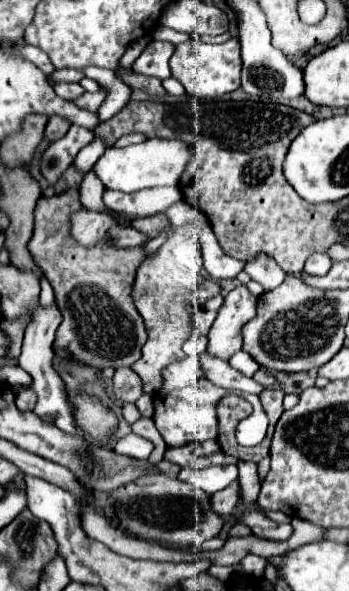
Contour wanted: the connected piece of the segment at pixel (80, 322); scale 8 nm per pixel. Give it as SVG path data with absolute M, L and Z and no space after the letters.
M68 189L62 195L40 197L34 211L34 235L28 243L34 263L44 271L54 289L56 303L62 309L62 323L56 331L54 349L60 357L72 353L74 359L100 369L134 365L146 343L144 319L132 301L134 275L146 257L144 249L118 249L108 243L96 247L80 245L68 233L68 217L78 209L82 209L78 189Z

